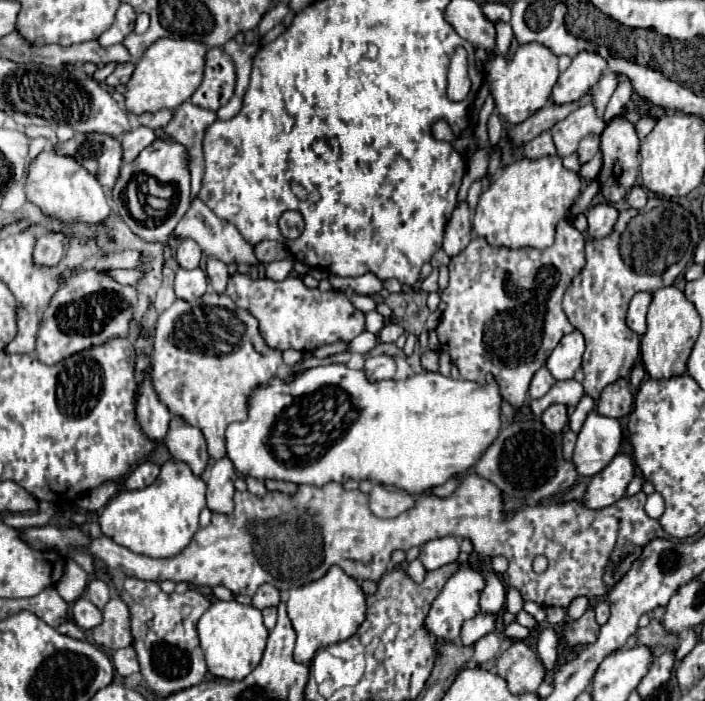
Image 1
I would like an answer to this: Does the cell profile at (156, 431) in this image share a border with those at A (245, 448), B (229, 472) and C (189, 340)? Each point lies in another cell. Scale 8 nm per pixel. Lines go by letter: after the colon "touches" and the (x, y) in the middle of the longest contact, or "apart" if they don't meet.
A: apart
B: apart
C: touches (157, 393)

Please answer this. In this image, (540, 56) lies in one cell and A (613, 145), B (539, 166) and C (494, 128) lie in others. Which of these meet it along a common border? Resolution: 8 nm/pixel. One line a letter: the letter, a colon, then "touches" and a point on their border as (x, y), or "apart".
A: apart
B: apart
C: touches (499, 114)

